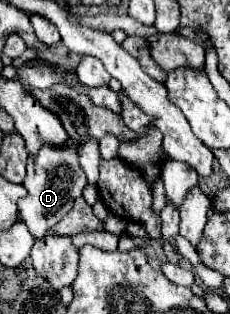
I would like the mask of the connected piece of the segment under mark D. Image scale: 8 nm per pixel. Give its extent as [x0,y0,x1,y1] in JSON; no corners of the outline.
[18,143,86,239]

